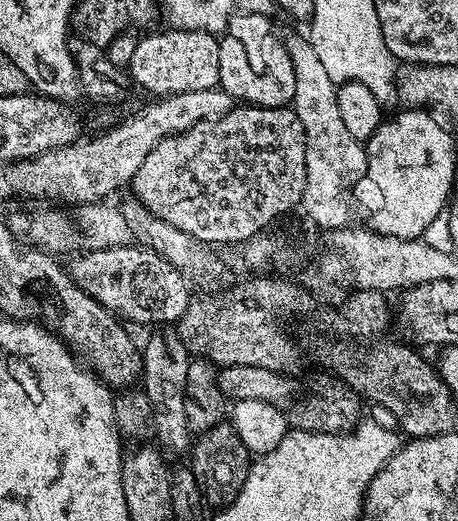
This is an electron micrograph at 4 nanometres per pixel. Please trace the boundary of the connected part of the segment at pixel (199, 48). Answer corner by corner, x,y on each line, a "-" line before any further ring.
163,28
157,34
148,34
139,39
134,48
134,54
126,67
131,81
136,82
144,90
149,90
152,96
167,96
181,94
182,92
202,92
214,90
220,85
220,73
218,72
218,52
220,44
215,34
207,34
205,30
177,30
175,28

